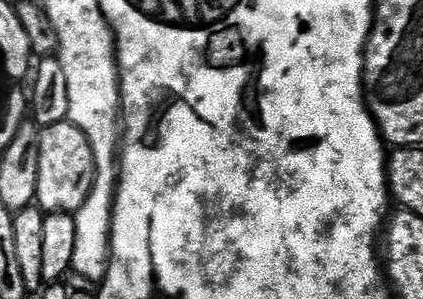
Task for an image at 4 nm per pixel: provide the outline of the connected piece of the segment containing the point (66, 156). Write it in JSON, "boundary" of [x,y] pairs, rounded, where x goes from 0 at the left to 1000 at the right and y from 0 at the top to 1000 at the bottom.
{"boundary":[[[163,405],[135,411],[121,425],[97,428],[90,458],[90,495],[95,498],[95,592],[85,592],[85,679],[109,719],[132,712],[168,716],[199,686],[208,645],[217,639],[217,605],[227,579],[227,552],[217,538],[217,485],[208,485],[208,458],[180,431]]]}

